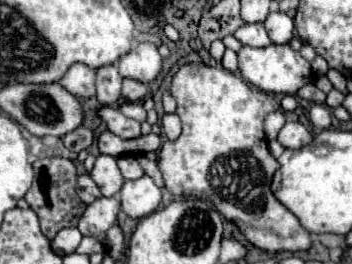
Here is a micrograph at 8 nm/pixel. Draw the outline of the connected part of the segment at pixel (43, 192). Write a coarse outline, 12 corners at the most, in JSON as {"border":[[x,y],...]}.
{"border":[[42,158],[24,200],[52,240],[86,204],[66,158]]}

